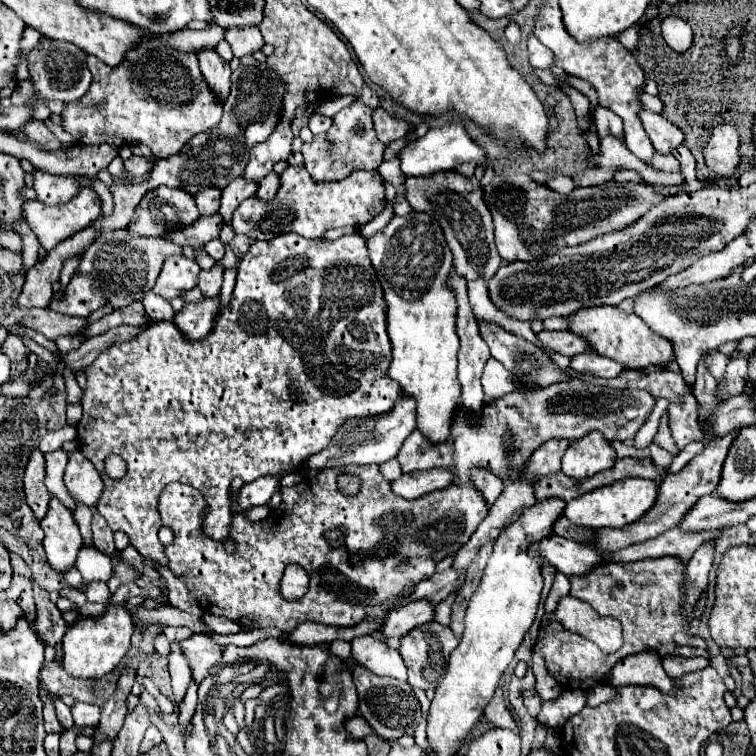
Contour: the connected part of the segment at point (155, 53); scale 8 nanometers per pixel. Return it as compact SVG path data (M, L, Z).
M215 23L205 30L185 28L177 33L159 35L159 37L145 31L145 39L147 39L145 45L141 45L141 49L129 51L125 65L111 67L105 63L99 63L99 59L87 57L89 69L93 73L93 89L89 89L89 93L85 93L81 101L67 103L67 109L61 113L63 129L69 131L81 145L145 143L157 159L177 155L193 135L213 129L221 117L223 101L217 101L213 93L209 91L209 87L205 85L205 79L199 71L197 51L215 49L219 41L224 39L225 32L226 29L217 27Z

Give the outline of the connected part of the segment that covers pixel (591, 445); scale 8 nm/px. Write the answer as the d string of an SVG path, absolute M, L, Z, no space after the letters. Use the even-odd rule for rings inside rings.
M589 433L589 437L577 439L563 455L563 473L577 481L593 477L599 471L607 471L615 465L615 449L601 433Z

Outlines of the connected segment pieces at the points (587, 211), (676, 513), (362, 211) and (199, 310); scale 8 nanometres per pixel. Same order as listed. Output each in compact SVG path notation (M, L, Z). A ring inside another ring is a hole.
M497 175L495 181L483 187L483 199L493 215L497 251L507 263L513 263L541 261L557 253L559 247L579 245L603 233L623 229L625 225L637 221L637 217L643 217L653 203L663 201L665 197L655 193L649 185L623 185L615 181L593 187L575 187L571 195L561 195L535 183L529 175L523 179L521 187L519 181Z
M733 429L731 433L727 435L721 435L721 437L715 437L713 441L709 441L705 445L705 449L695 457L691 459L679 473L669 473L661 487L659 487L659 497L657 497L657 503L653 505L653 509L649 509L641 519L637 519L635 523L627 525L627 527L621 527L621 529L597 529L595 531L595 543L599 549L609 549L609 553L615 553L617 549L625 549L633 543L641 543L641 541L647 541L651 537L657 537L661 535L663 531L675 527L677 523L683 521L685 513L703 497L703 495L711 495L715 493L717 485L719 485L719 479L721 479L721 467L723 467L723 461L727 457L727 451L731 447L731 443L739 437L741 429Z
M287 167L281 175L281 189L271 201L259 201L249 197L243 201L231 219L235 233L243 233L249 239L271 241L281 233L299 233L301 237L319 239L327 229L335 227L363 227L385 207L385 183L379 171L361 171L355 169L349 177L339 181L321 181L315 183L305 167Z
M219 295L203 297L199 303L185 303L185 307L179 313L175 313L173 321L185 333L185 337L189 337L189 341L201 339L213 327L213 319L219 313L219 305L221 305Z

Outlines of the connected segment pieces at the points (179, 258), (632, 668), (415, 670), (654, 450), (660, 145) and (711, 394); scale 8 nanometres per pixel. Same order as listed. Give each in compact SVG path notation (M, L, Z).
M171 255L163 263L157 283L153 285L153 293L171 301L173 297L179 297L181 291L193 289L197 285L199 271L201 267L193 259L185 255Z
M641 651L639 655L631 655L621 659L607 677L607 685L623 687L623 685L651 685L657 689L673 691L673 679L661 667L661 659L655 651Z
M429 621L427 625L419 625L415 629L411 629L407 635L403 635L399 645L399 653L403 657L405 667L409 669L409 685L413 687L421 687L421 689L435 689L437 681L443 677L445 667L447 667L447 659L449 653L457 647L459 639L453 635L453 631L437 621Z
M653 445L653 447L651 447L651 459L655 461L655 465L659 465L659 467L667 467L667 463L673 461L673 455L671 455L669 451L665 451L663 447Z
M643 109L641 121L643 121L643 127L645 127L653 147L659 153L669 153L671 149L675 149L683 143L683 131L679 127L675 127L671 121L667 121L665 117Z
M699 361L699 365L697 365L697 381L695 381L695 387L693 387L693 395L701 403L699 421L703 421L717 407L717 399L715 399L715 377L709 373L709 369L705 367L703 361Z

